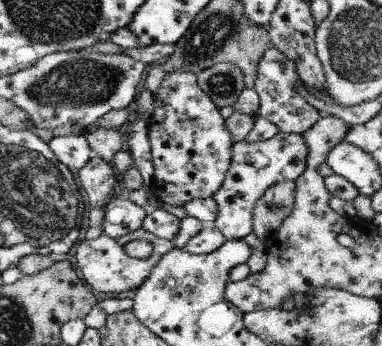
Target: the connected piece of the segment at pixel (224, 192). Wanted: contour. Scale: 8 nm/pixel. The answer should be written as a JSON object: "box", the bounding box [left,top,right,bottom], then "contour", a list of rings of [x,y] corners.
{"box":[211,132,307,240],"contour":[[[277,132],[271,138],[247,143],[235,142],[231,148],[231,161],[222,185],[211,199],[216,203],[216,216],[211,226],[218,229],[225,240],[241,239],[252,231],[252,209],[265,189],[280,181],[295,181],[305,169],[307,148],[302,134]]]}

